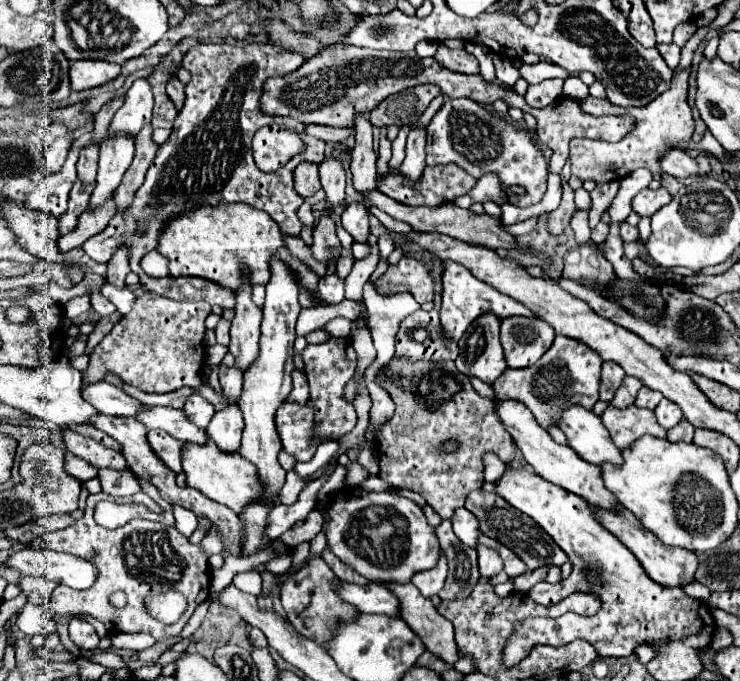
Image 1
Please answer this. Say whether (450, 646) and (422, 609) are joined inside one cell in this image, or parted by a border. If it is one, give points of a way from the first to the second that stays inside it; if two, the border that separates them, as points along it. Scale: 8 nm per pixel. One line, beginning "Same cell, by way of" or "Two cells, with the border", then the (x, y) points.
Same cell, by way of (422, 616)

